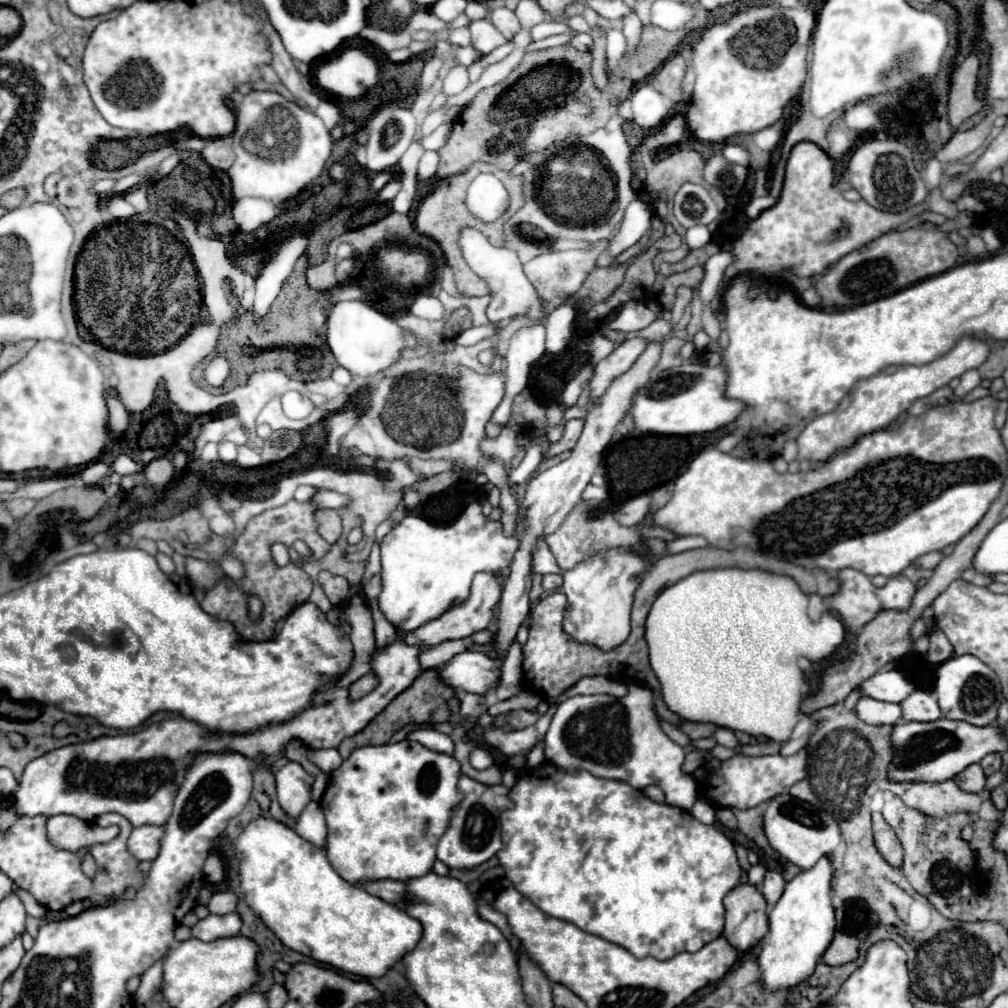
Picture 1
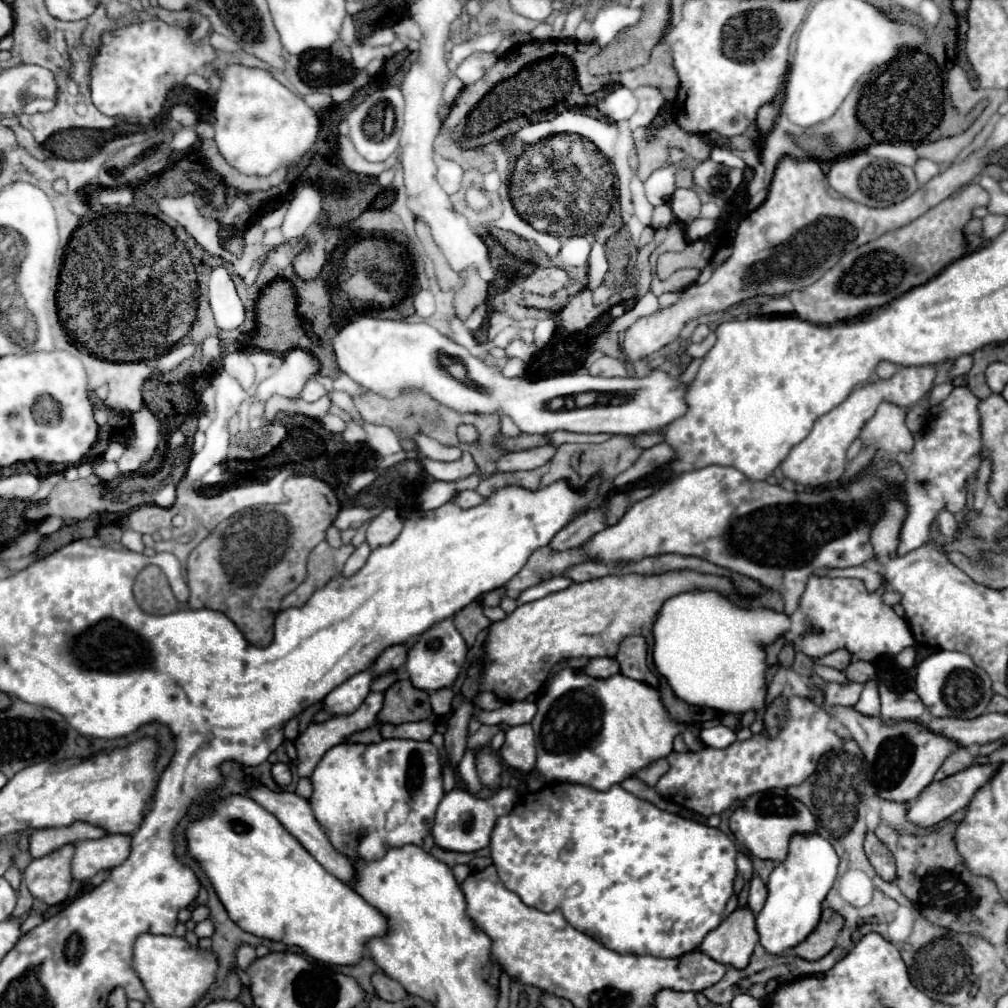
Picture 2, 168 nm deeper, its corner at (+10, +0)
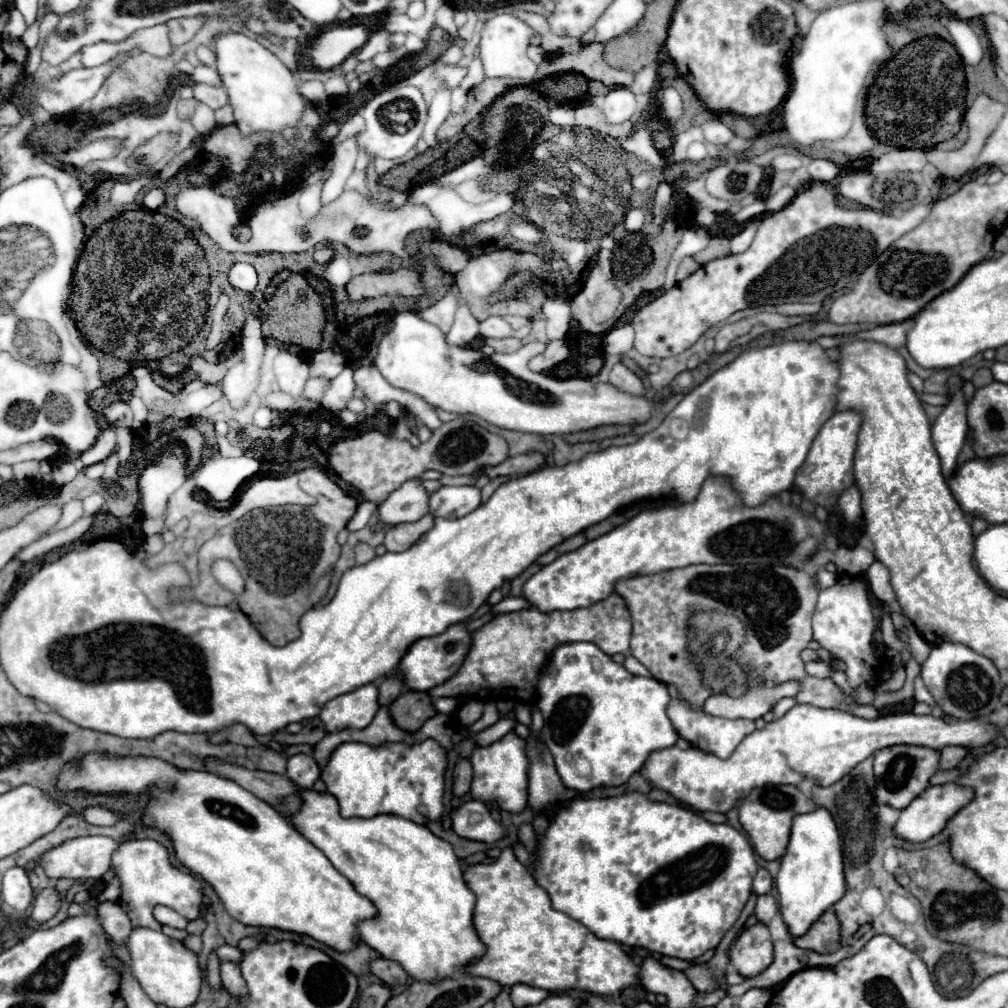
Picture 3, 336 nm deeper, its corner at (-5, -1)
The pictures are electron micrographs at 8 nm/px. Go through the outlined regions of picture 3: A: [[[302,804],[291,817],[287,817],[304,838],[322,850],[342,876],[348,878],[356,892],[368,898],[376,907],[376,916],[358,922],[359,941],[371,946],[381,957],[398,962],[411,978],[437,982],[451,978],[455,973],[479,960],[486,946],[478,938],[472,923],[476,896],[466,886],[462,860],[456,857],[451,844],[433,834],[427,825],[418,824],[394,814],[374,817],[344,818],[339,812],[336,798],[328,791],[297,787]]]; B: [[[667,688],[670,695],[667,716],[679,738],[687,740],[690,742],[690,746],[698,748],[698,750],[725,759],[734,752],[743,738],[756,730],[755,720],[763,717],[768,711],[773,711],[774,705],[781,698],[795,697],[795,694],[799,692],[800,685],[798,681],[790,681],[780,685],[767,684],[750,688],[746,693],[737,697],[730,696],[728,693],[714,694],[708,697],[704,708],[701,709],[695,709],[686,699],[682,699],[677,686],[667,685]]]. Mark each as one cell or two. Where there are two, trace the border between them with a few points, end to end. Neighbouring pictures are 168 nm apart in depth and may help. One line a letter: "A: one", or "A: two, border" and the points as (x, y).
A: one
B: two, border (704, 708), (706, 712), (712, 715), (728, 718), (743, 717), (753, 721)

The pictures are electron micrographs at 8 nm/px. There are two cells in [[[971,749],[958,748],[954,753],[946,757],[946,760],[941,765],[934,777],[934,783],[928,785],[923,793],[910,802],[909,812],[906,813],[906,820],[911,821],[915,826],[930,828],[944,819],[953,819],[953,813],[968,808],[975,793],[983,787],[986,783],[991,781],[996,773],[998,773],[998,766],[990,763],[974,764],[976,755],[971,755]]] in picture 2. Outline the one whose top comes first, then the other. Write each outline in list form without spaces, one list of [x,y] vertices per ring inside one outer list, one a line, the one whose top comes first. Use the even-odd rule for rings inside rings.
[[[958,748],[954,750],[954,753],[946,757],[946,760],[941,765],[941,768],[935,774],[934,781],[942,781],[945,777],[950,777],[955,773],[960,773],[965,771],[968,767],[974,764],[976,755],[973,753],[971,755],[971,749],[968,748]]]
[[[990,763],[986,764],[973,764],[965,771],[955,773],[950,777],[945,777],[942,781],[934,781],[928,785],[928,788],[924,789],[923,793],[910,802],[909,812],[906,813],[906,820],[911,821],[915,826],[921,826],[930,828],[944,819],[953,819],[955,816],[953,813],[963,809],[961,812],[968,808],[975,793],[983,787],[986,783],[991,781],[994,776],[998,773],[998,766]]]

